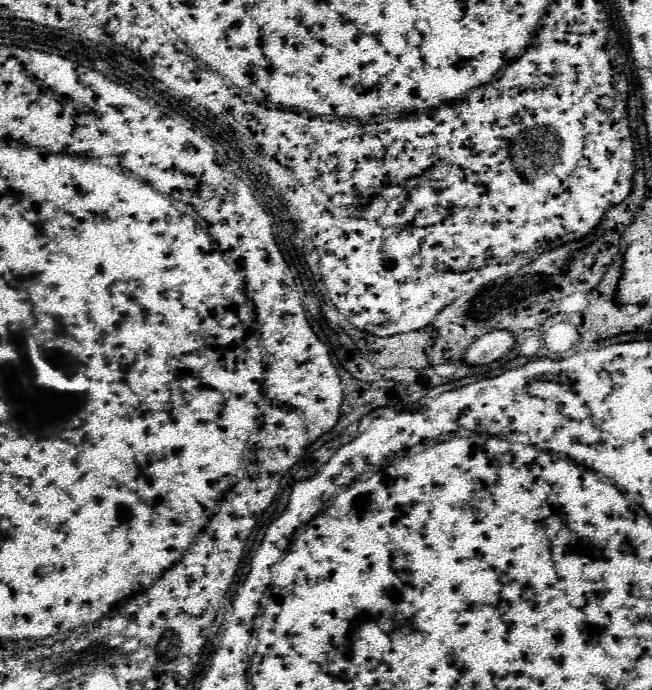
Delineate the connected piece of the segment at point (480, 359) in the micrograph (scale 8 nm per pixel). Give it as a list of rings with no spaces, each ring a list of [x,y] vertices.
[[[490,331],[488,335],[482,335],[468,347],[464,353],[464,363],[466,365],[490,365],[496,359],[500,359],[514,343],[514,335],[508,331]]]

